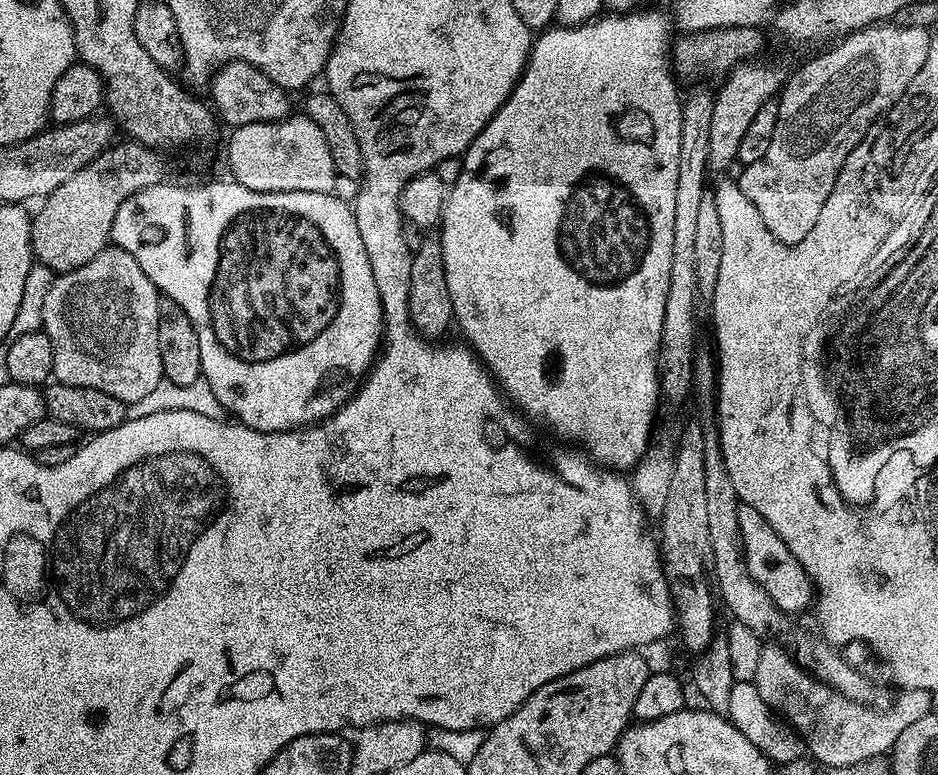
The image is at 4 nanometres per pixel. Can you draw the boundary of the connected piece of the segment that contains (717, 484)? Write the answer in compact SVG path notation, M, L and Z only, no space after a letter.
M712 422L704 424L704 445L706 446L706 511L710 518L710 538L712 539L712 568L718 581L718 596L724 604L737 616L743 627L751 630L757 637L763 638L767 632L776 632L780 623L786 620L785 613L758 586L758 582L750 574L744 561L744 539L740 529L741 503L736 496L734 484L726 470L726 462L722 458L720 433Z

